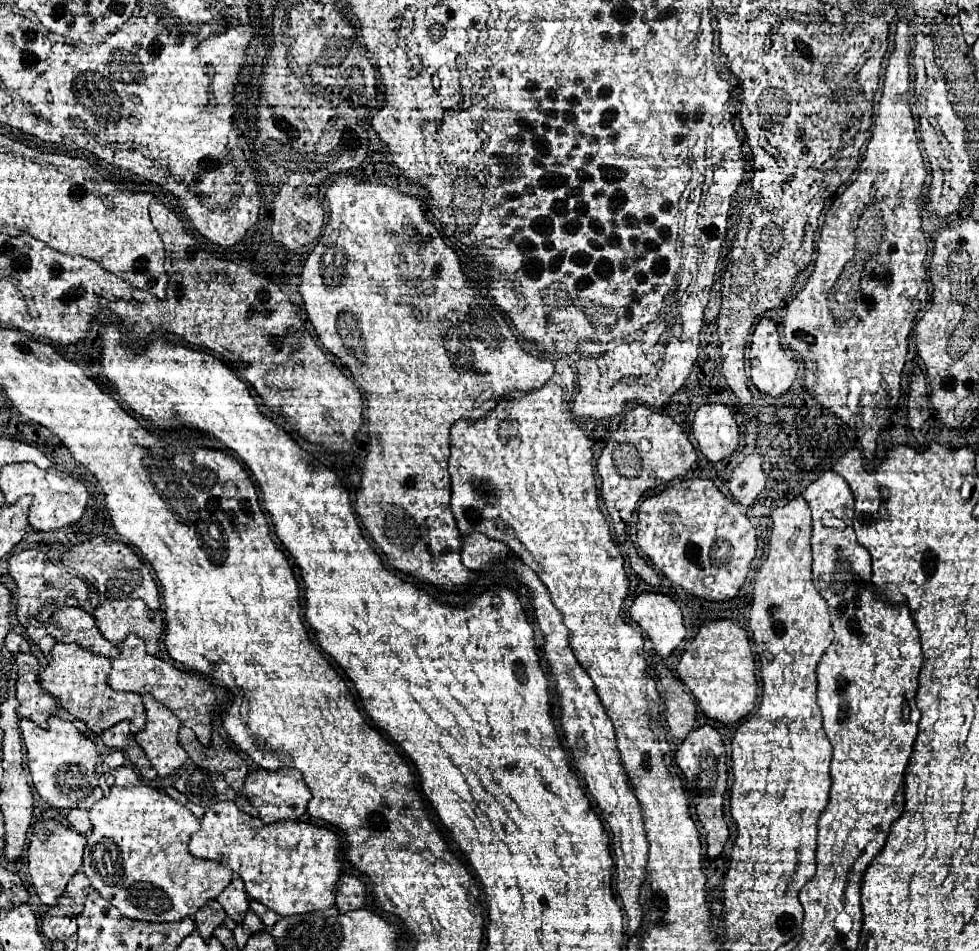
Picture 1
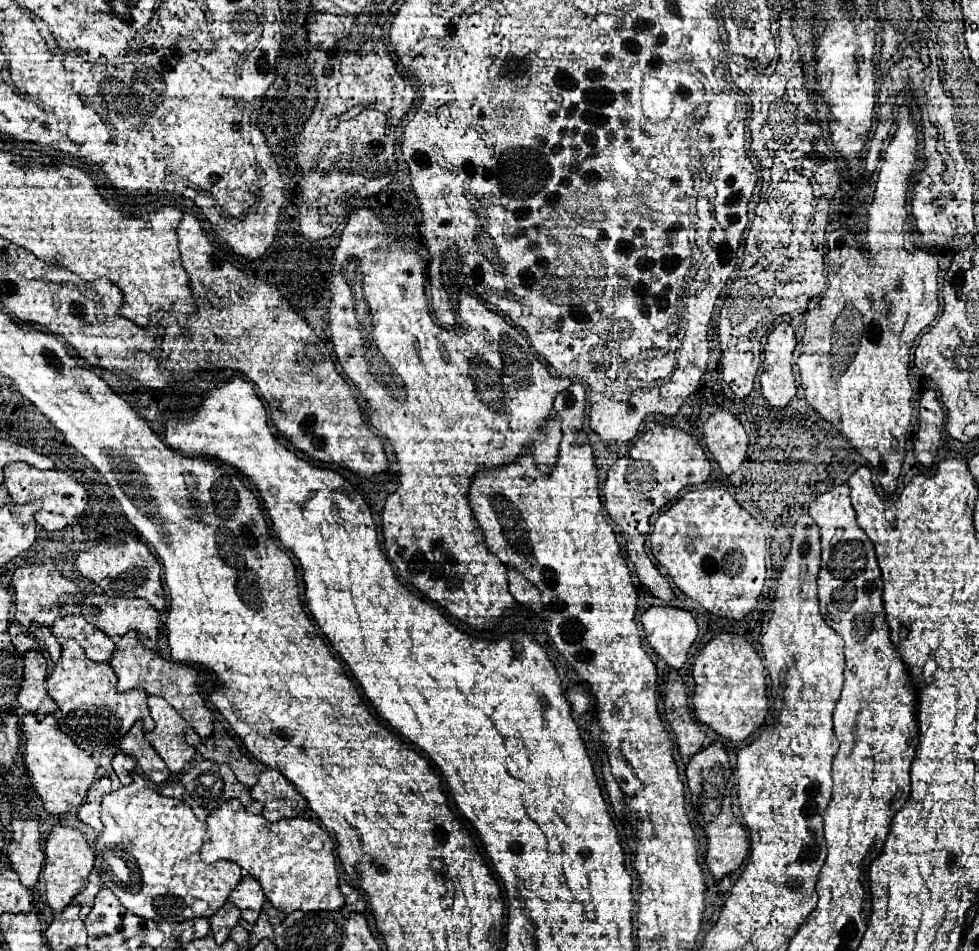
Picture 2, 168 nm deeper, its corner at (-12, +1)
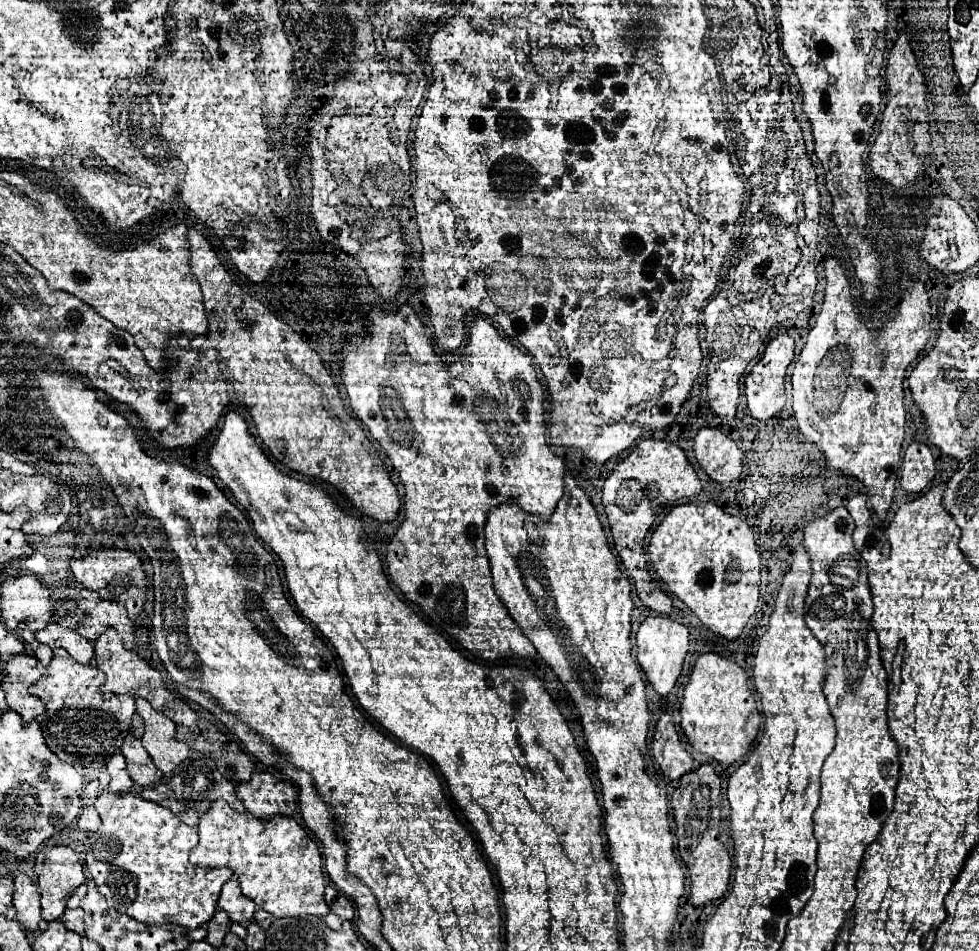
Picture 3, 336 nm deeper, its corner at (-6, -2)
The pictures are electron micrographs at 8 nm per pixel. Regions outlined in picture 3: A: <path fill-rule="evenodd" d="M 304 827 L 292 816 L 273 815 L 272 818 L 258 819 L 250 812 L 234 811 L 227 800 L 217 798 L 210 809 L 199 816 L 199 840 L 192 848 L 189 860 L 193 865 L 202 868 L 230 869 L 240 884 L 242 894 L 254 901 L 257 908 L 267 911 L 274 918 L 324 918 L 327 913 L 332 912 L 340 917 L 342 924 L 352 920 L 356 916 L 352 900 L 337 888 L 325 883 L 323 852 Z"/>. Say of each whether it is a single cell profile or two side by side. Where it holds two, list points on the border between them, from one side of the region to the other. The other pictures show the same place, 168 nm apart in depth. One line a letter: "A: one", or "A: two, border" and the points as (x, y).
A: two, border (327, 885), (324, 888), (323, 900), (330, 911)

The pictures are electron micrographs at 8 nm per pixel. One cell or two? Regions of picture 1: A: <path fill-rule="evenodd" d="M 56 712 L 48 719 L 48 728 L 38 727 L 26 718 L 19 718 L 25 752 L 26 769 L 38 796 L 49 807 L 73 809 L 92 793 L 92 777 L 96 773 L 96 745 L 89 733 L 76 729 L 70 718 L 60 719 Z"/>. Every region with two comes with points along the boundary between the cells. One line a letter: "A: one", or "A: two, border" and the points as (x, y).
A: one

